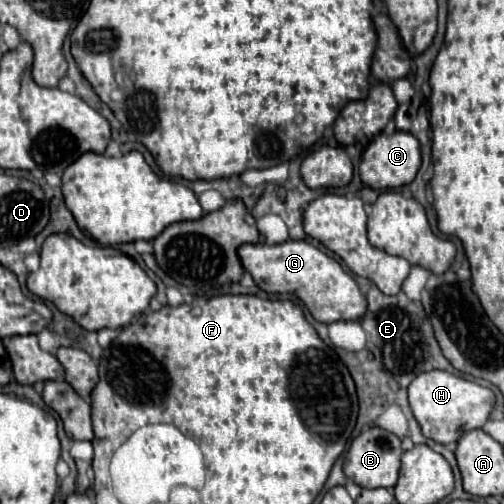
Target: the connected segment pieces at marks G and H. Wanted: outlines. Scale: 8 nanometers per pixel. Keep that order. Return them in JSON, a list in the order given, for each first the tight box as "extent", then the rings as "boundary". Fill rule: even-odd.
[{"extent":[239,241,367,325],"boundary":[[[285,241],[279,245],[247,243],[239,247],[239,257],[245,271],[253,275],[255,283],[263,291],[297,295],[321,323],[329,325],[335,321],[359,321],[367,311],[367,299],[361,295],[355,279],[345,273],[337,259],[325,255],[307,241]]]},{"extent":[409,371,495,445],"boundary":[[[427,371],[411,381],[409,405],[423,429],[423,435],[437,443],[447,445],[451,441],[457,441],[461,433],[485,425],[495,407],[495,393],[487,387],[481,387],[475,381],[463,379],[449,371]]]}]

